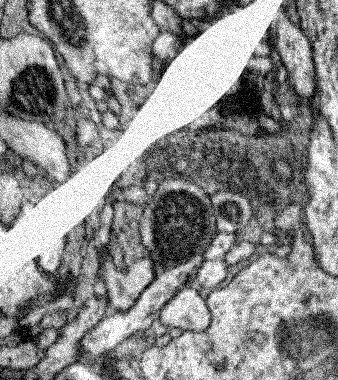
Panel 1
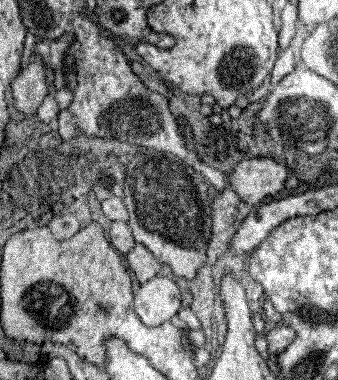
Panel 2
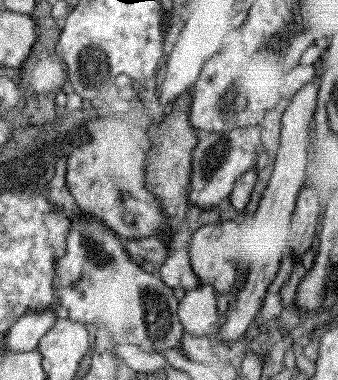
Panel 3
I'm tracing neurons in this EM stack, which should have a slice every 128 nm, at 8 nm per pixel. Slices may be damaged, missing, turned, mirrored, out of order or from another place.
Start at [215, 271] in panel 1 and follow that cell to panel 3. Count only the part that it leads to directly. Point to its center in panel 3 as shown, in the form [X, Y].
[177, 272]

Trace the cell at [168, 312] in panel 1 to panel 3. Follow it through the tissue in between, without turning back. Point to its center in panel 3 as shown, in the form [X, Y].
[197, 310]

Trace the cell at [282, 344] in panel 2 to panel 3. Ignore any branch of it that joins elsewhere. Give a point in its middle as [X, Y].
[23, 369]

